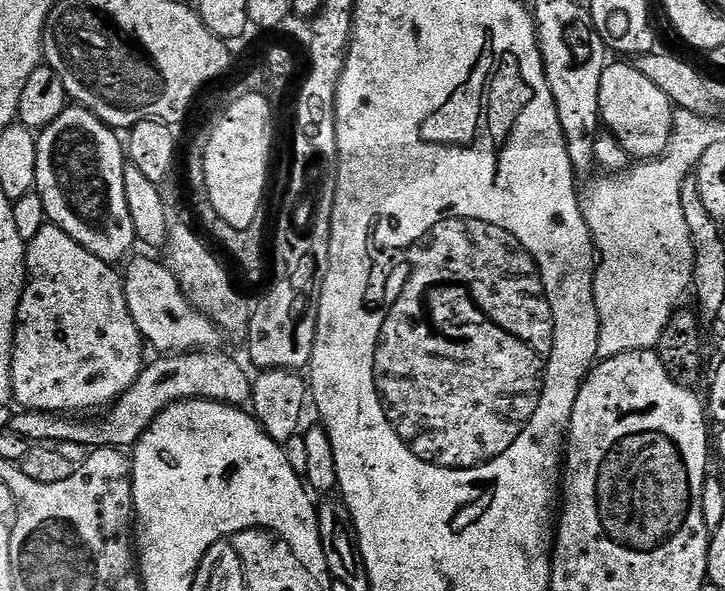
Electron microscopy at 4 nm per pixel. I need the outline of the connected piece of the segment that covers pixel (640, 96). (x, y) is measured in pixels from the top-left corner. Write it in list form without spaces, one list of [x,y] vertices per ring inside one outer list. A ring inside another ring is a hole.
[[[609,63],[602,74],[602,90],[598,90],[600,118],[603,127],[622,142],[624,149],[637,161],[654,160],[663,156],[672,141],[672,113],[674,105],[671,98],[662,94],[646,74],[642,74],[631,63]]]

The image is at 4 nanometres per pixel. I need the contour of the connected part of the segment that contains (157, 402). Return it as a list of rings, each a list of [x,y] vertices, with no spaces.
[[[201,350],[198,352],[181,352],[179,354],[168,354],[163,358],[149,363],[140,372],[140,377],[119,396],[115,402],[103,413],[101,420],[92,420],[96,418],[73,418],[68,414],[57,414],[54,412],[30,412],[20,410],[12,417],[11,431],[16,432],[22,438],[30,442],[47,442],[52,446],[79,446],[89,450],[93,448],[119,448],[128,450],[135,445],[142,433],[151,426],[154,418],[163,408],[169,404],[176,403],[177,400],[213,400],[223,404],[234,404],[244,406],[252,399],[252,381],[253,377],[248,376],[248,372],[232,356],[227,356],[221,350]]]

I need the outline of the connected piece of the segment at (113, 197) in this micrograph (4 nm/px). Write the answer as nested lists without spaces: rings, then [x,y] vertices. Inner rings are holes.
[[[69,106],[64,109],[62,114],[58,114],[58,118],[54,118],[54,122],[50,122],[50,126],[46,126],[39,133],[36,145],[38,146],[38,170],[36,171],[36,187],[34,191],[42,198],[42,206],[46,206],[46,214],[49,221],[57,224],[62,230],[66,230],[66,234],[70,234],[70,238],[74,238],[74,242],[78,242],[78,246],[82,246],[94,254],[94,258],[105,260],[107,264],[113,266],[119,265],[119,260],[123,261],[129,255],[128,251],[131,250],[132,244],[137,243],[136,231],[134,230],[134,222],[130,218],[130,206],[126,206],[126,186],[124,185],[124,165],[126,163],[126,148],[120,140],[115,131],[109,128],[99,120],[94,113],[88,108],[79,106]]]

